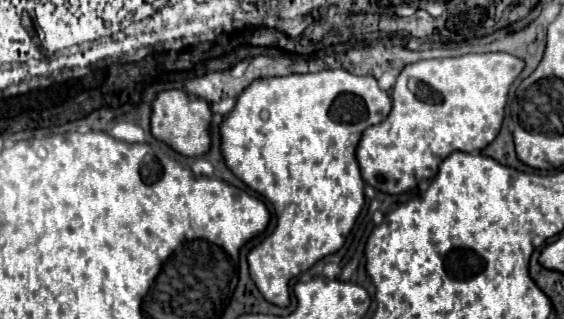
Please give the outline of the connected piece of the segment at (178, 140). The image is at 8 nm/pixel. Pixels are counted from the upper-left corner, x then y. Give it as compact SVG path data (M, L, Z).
M164 90L152 102L150 132L154 138L166 142L178 154L196 158L204 156L210 150L210 134L208 134L210 120L212 120L212 110L206 100L188 96L184 94L184 90Z

